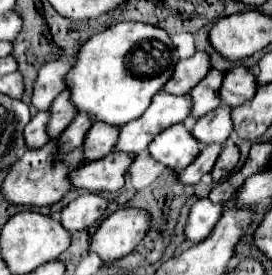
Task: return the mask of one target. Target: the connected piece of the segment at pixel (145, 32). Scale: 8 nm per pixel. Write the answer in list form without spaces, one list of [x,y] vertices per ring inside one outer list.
[[[119,22],[83,42],[63,82],[77,112],[87,112],[97,122],[119,128],[147,110],[151,98],[171,78],[175,64],[175,46],[165,30],[141,22]]]

